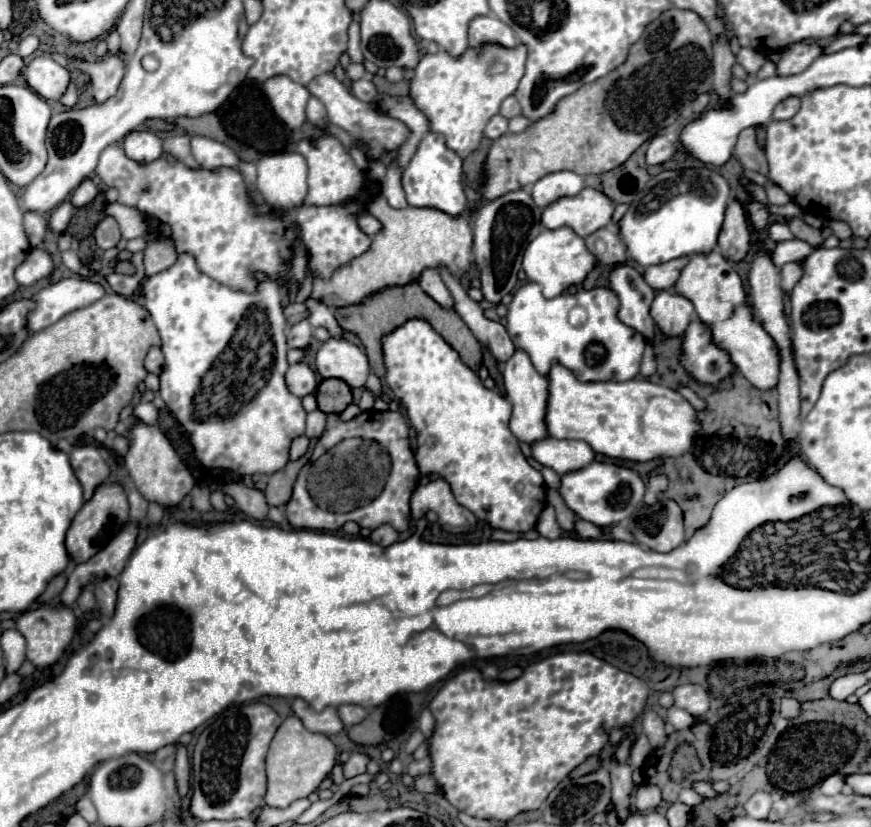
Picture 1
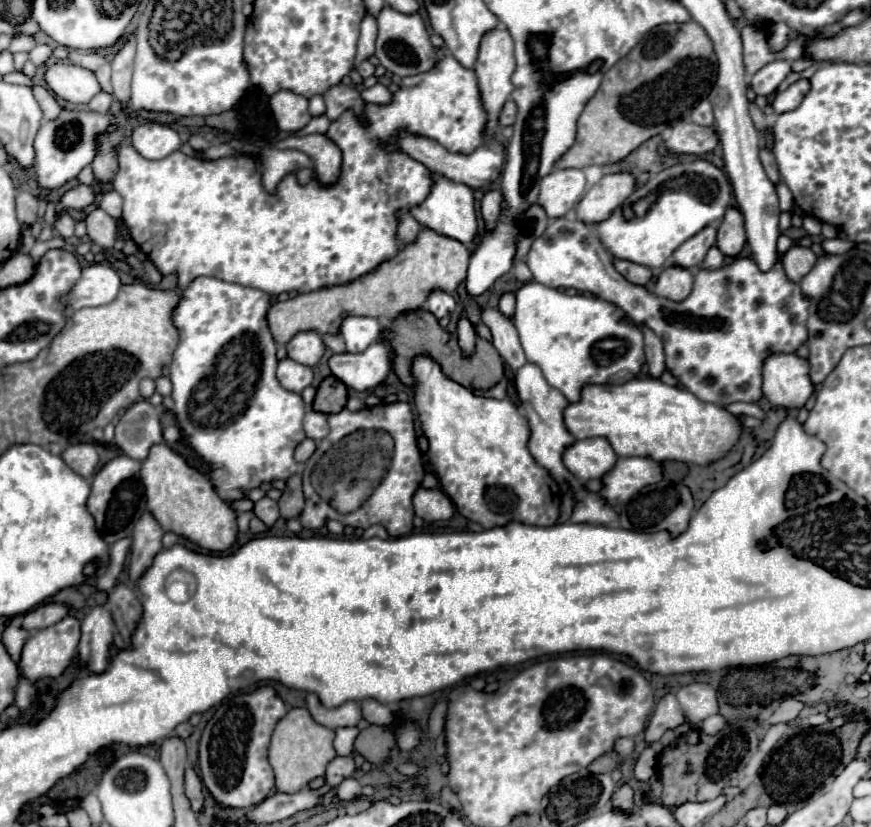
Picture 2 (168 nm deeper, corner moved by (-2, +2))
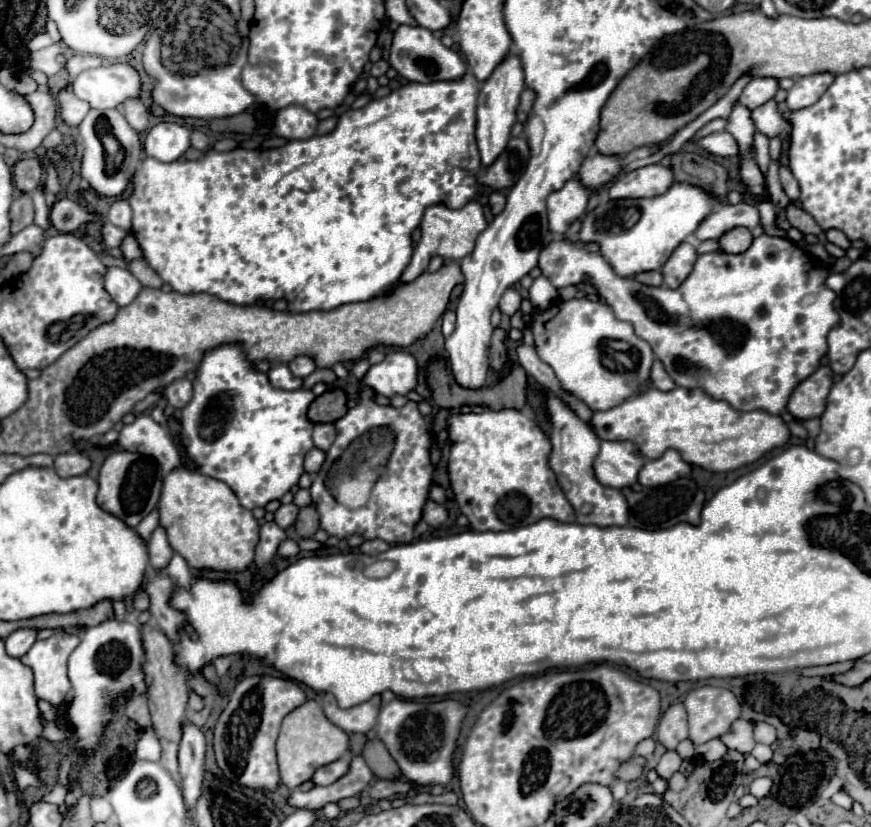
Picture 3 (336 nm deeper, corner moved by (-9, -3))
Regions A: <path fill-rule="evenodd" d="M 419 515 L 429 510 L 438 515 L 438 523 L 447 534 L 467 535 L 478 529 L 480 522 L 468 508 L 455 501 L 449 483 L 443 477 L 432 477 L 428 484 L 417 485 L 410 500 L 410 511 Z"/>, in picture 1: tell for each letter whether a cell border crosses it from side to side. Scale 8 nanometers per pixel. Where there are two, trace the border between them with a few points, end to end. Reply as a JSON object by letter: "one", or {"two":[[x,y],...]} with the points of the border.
{"A":"one"}

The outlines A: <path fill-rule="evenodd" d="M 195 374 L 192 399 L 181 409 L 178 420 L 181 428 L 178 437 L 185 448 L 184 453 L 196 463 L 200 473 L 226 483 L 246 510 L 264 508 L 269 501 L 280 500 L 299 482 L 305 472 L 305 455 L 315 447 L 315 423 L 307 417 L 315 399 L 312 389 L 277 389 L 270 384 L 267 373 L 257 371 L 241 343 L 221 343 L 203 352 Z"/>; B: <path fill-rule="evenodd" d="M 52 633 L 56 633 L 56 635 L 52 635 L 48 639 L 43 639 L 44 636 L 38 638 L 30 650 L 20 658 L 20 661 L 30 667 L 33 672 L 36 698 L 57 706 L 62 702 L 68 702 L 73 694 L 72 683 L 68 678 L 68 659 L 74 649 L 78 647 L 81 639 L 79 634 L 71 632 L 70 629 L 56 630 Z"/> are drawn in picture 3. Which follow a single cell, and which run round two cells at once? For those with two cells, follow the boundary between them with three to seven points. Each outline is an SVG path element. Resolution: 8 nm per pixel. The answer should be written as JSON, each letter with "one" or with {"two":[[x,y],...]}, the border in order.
{"A":"one","B":"one"}

